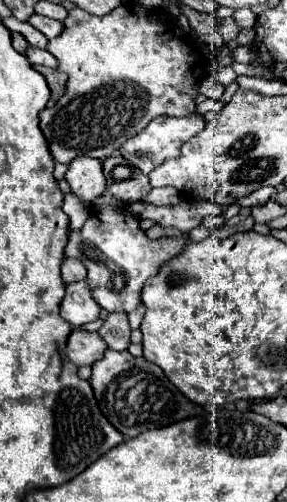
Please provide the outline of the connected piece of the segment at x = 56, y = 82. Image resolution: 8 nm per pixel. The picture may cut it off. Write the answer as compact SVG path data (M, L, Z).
M34 65L36 71L40 71L46 81L48 81L48 87L52 91L52 97L48 101L48 105L54 105L62 95L64 95L64 87L66 87L66 81L68 81L68 75L58 71L58 69L50 69L50 67L42 67L42 65Z

